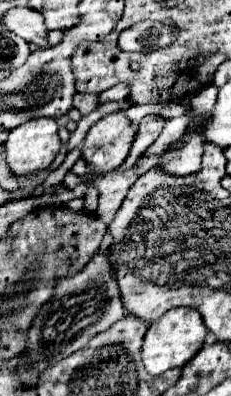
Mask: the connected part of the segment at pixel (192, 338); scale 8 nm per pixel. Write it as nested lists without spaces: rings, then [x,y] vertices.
[[[188,307],[170,309],[162,315],[162,319],[152,323],[150,329],[146,331],[144,343],[140,349],[142,363],[144,363],[146,371],[154,377],[162,375],[166,369],[182,367],[184,363],[190,361],[190,357],[194,357],[198,347],[204,345],[204,337],[206,337],[206,327],[202,327],[202,319],[198,317],[198,311],[188,309]]]

